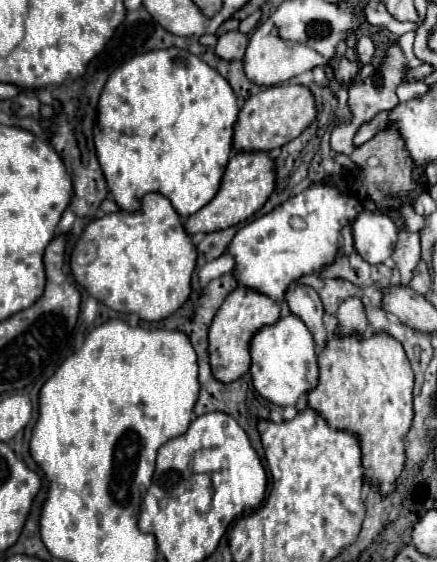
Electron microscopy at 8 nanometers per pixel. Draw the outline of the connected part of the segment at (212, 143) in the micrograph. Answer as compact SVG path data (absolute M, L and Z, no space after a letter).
M178 47L142 53L128 59L108 77L97 109L93 131L96 153L108 189L120 209L134 213L146 193L162 193L172 201L178 215L188 219L212 201L232 153L234 125L240 113L232 87L218 71Z

